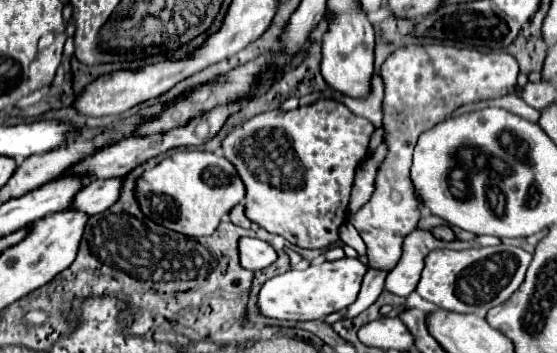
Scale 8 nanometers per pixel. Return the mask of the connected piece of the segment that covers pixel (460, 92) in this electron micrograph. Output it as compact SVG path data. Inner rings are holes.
M444 42L411 45L396 50L382 64L382 142L388 146L388 154L378 166L370 200L354 216L350 216L352 226L360 232L368 246L370 268L382 270L392 270L398 264L402 256L402 242L420 220L420 204L410 182L412 152L418 136L450 118L450 114L464 104L514 94L520 74L518 62L504 52L482 54L478 48L456 48Z

